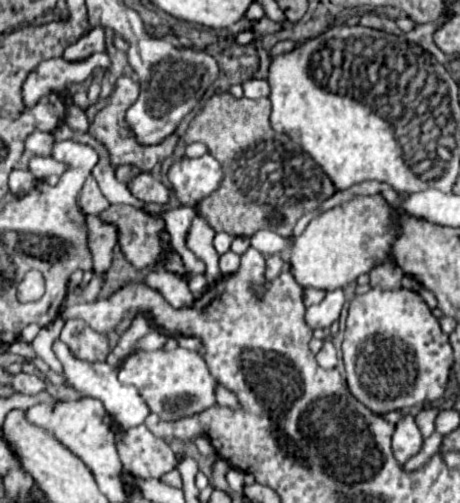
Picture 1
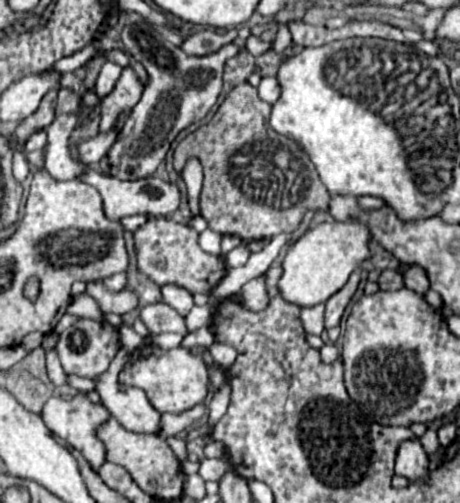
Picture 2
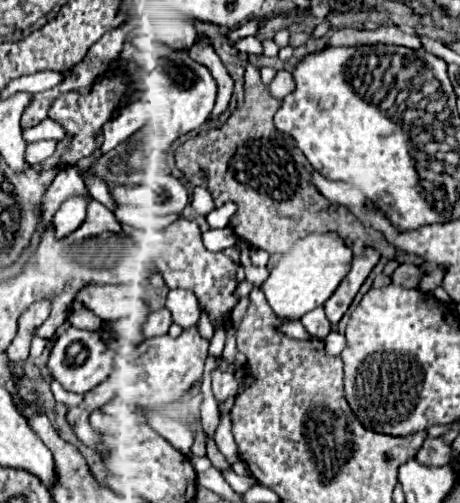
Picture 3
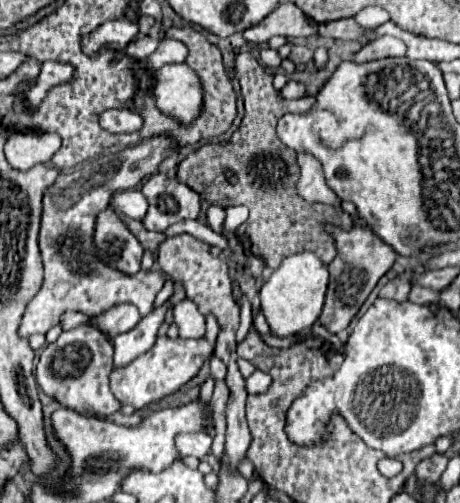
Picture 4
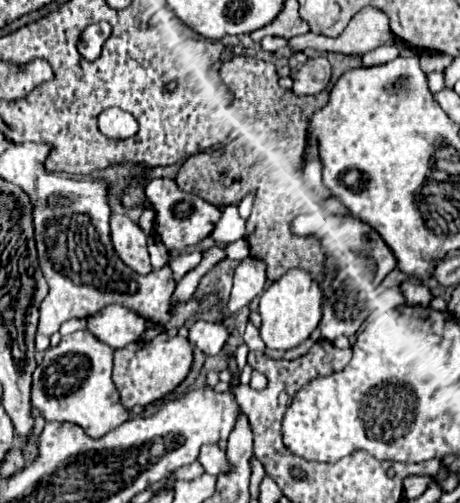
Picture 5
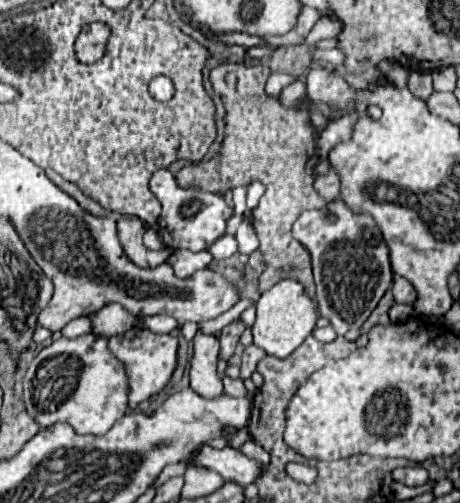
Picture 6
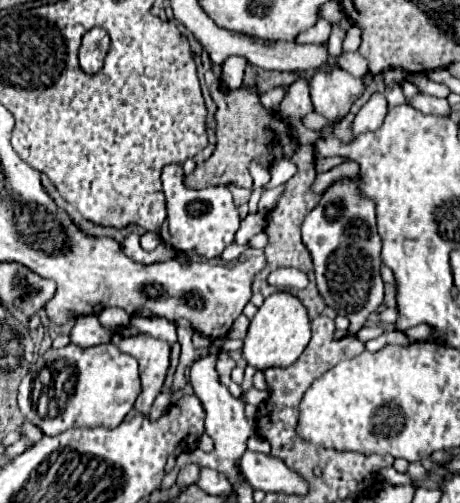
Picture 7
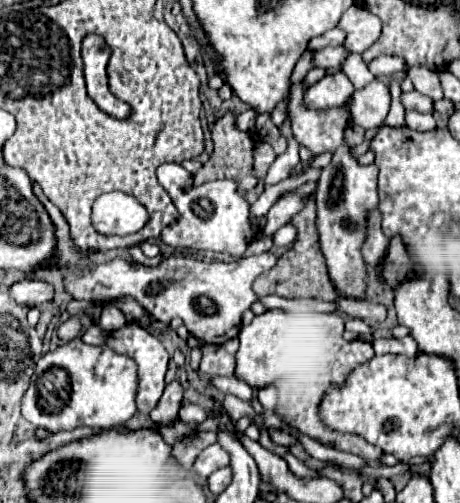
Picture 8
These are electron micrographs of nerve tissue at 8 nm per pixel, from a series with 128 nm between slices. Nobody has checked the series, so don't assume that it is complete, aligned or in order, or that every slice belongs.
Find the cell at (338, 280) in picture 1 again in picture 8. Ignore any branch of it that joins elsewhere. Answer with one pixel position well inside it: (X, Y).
(273, 346)

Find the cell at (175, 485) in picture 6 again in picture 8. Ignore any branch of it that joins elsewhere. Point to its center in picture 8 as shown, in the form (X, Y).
(215, 457)

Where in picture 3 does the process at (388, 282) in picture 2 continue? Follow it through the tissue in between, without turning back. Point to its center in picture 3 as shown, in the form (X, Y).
(409, 276)

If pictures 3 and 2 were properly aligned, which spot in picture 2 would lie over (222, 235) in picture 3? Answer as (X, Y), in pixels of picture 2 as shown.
(222, 239)

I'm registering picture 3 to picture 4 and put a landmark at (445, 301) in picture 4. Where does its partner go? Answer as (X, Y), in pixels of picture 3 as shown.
(445, 297)

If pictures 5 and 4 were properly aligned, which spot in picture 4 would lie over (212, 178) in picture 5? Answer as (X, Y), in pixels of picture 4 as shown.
(210, 175)

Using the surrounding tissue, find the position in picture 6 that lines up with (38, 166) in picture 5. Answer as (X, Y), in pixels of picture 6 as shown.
(36, 163)

